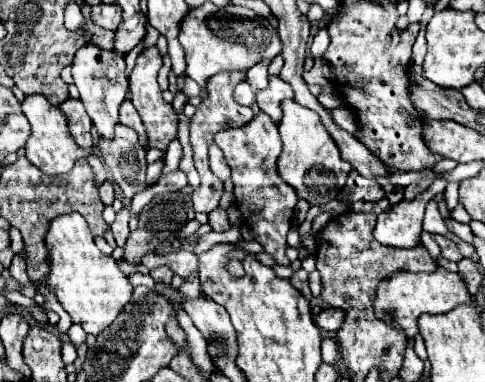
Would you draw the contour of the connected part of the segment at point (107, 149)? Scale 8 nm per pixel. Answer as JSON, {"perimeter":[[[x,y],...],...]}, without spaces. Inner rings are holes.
{"perimeter":[[[125,125],[115,127],[115,139],[101,139],[99,141],[101,157],[111,169],[111,177],[115,185],[125,185],[125,183],[141,183],[141,185],[151,185],[147,181],[147,161],[145,155],[147,151],[139,145],[137,133]]]}

